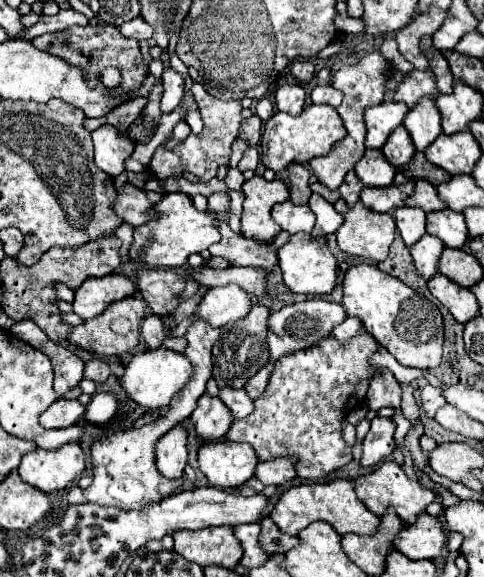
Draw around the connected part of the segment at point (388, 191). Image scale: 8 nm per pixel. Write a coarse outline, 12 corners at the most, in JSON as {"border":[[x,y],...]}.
{"border":[[414,182],[362,190],[360,200],[376,212],[394,212],[414,192]]}

